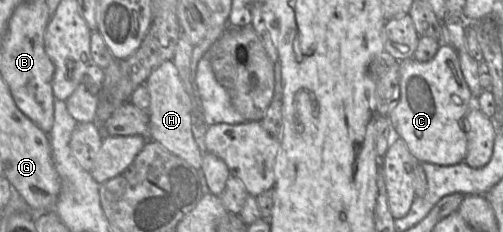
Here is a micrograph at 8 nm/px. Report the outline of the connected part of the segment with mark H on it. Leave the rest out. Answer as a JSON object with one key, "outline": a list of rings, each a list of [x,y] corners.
{"outline":[[[172,61],[163,62],[147,78],[145,85],[150,95],[149,113],[149,139],[159,143],[168,152],[185,160],[197,170],[201,170],[203,148],[201,142],[197,142],[193,134],[193,104],[179,77],[178,70]]]}

